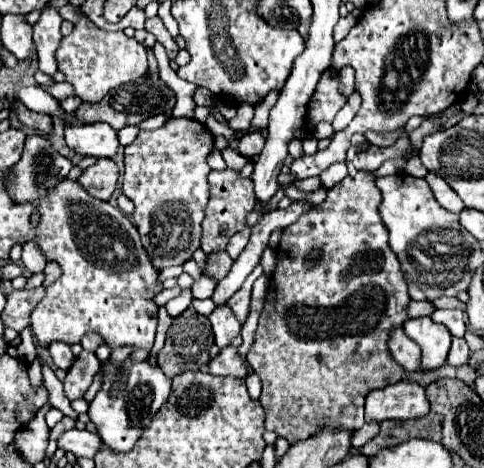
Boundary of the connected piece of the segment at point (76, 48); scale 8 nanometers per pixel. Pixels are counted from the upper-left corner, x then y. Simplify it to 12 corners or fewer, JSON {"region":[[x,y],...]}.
{"region":[[59,8],[55,58],[73,96],[99,102],[147,74],[145,46]]}

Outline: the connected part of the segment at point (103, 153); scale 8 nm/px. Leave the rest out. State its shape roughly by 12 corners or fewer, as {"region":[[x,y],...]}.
{"region":[[73,124],[65,140],[81,156],[113,158],[117,132],[107,124]]}

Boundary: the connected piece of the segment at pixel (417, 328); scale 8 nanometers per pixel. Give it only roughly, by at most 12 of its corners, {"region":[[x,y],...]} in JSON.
{"region":[[431,318],[403,324],[421,348],[421,370],[445,364],[451,334]]}

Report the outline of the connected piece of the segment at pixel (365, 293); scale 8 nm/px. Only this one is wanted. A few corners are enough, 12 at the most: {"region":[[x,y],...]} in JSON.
{"region":[[373,172],[283,228],[247,362],[289,444],[359,430],[407,320]]}

